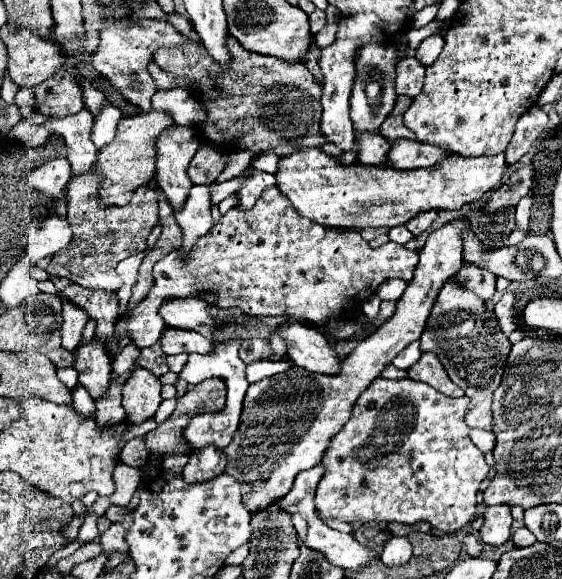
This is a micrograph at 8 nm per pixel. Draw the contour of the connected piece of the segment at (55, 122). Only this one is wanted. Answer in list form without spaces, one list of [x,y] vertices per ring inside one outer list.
[[[87,110],[65,118],[49,118],[43,126],[53,134],[61,134],[65,138],[67,160],[71,162],[75,176],[85,174],[93,166],[93,162],[97,160],[97,148],[91,140],[93,118]]]

